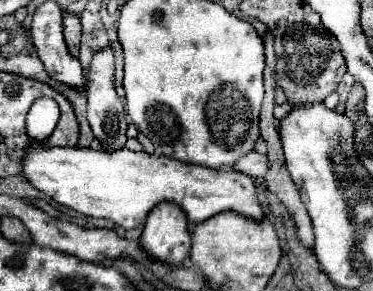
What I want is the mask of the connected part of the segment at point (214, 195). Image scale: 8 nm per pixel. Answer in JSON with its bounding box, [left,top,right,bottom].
[23,147,269,229]

